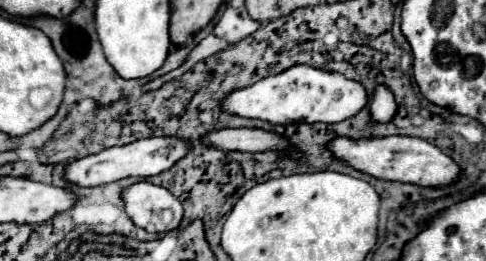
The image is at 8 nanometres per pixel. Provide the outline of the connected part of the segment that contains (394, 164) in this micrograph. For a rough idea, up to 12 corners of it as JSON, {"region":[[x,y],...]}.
{"region":[[335,137],[337,159],[377,179],[447,187],[461,167],[433,143]]}

